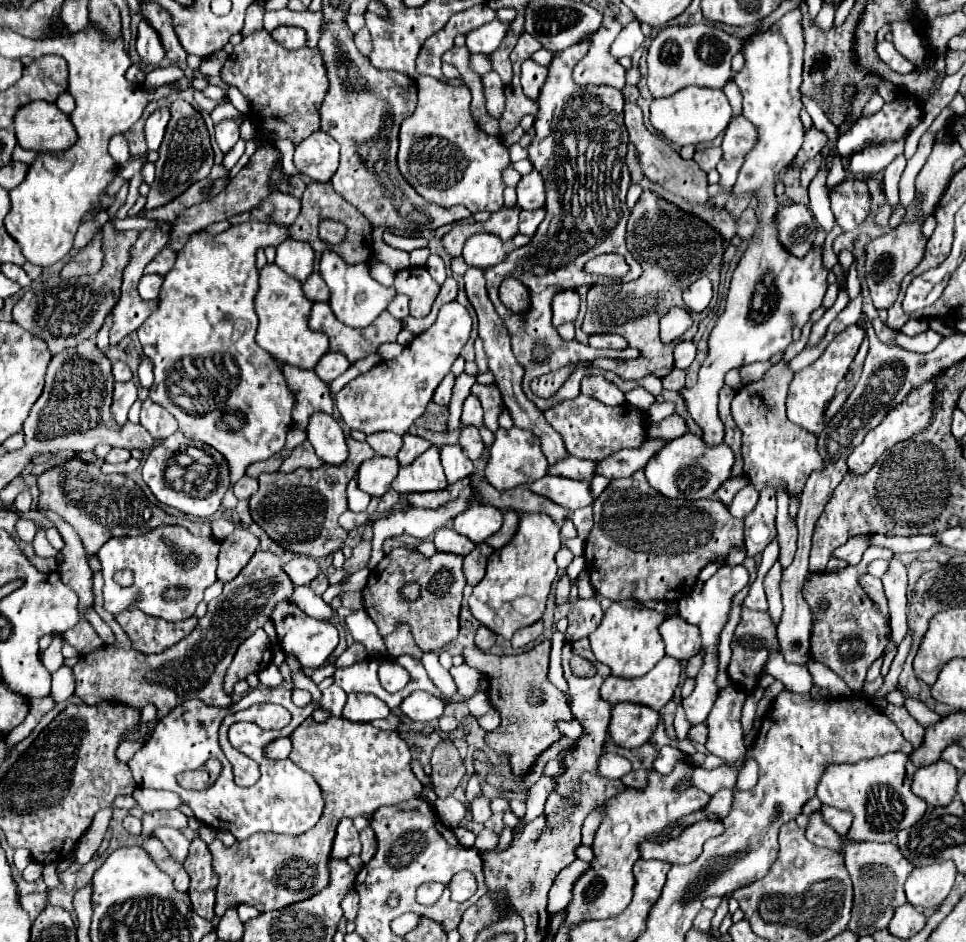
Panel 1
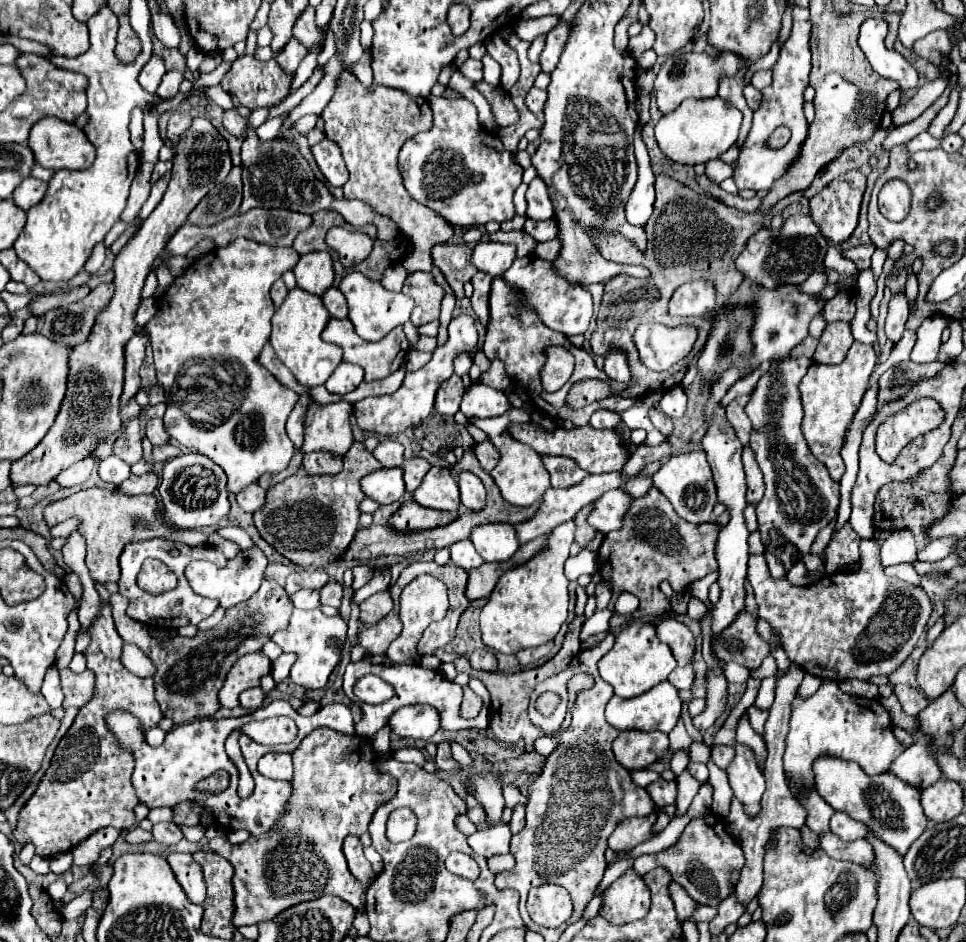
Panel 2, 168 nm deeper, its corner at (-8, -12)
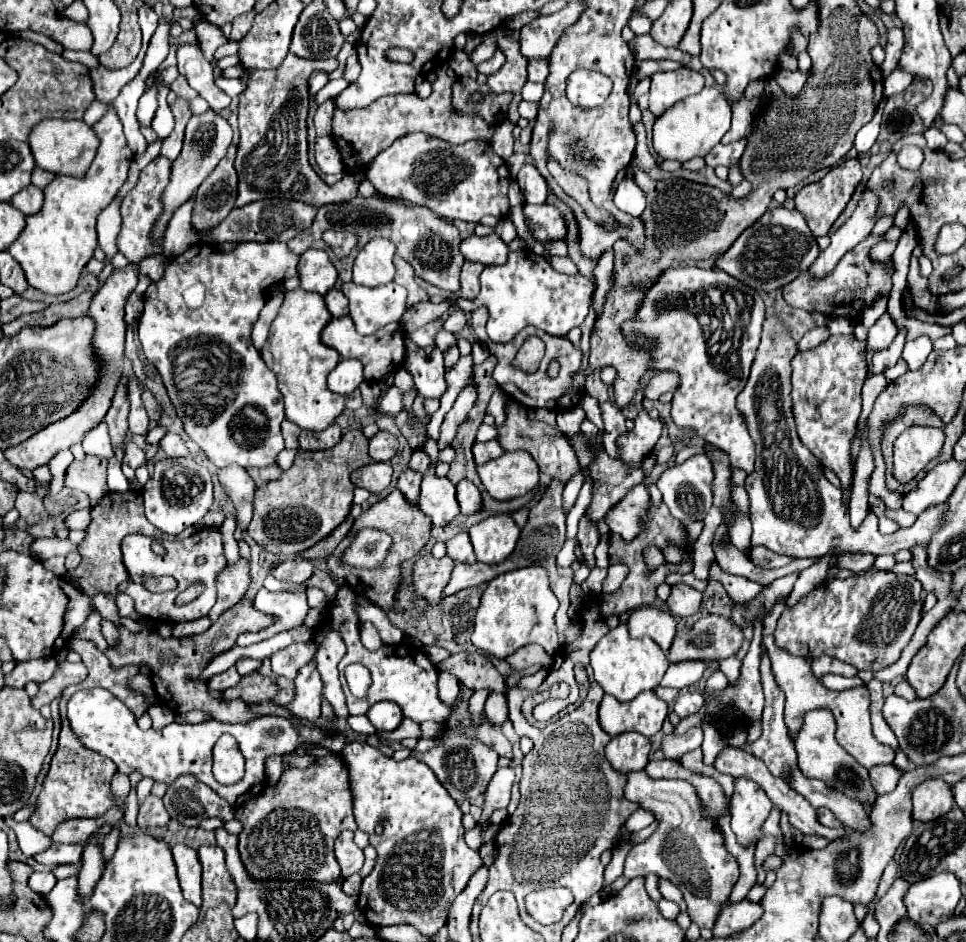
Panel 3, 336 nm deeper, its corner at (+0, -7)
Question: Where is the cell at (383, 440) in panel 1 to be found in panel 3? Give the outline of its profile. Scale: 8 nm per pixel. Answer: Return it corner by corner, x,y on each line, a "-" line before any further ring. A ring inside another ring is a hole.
380,430
370,438
370,458
376,462
390,462
390,458
396,454
398,440
390,432

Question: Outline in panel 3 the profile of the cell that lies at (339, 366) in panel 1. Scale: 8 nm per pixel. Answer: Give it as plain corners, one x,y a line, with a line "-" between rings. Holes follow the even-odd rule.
340,360
340,364
328,376
328,388
340,396
348,396
360,386
362,380
364,380
362,362

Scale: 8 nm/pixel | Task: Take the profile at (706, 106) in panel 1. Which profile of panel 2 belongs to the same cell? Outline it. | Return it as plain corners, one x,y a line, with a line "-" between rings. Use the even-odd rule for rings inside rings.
720,97
684,99
684,103
678,105
672,113
662,115
654,131
656,131
656,141
666,157
678,163
696,165
716,159
720,153
728,151
738,139
740,123
742,123
742,113

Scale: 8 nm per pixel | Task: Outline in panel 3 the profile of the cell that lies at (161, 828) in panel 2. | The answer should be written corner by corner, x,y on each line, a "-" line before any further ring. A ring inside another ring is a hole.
148,794
146,800
140,804
138,808
138,826
140,828
158,828
158,826
166,826
170,820
162,798

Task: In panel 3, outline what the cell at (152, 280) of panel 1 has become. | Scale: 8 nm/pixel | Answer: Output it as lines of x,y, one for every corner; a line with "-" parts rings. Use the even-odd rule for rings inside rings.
194,198
184,202
168,222
166,234
164,234
164,256
174,258
180,256
184,250
188,250
192,244
198,242
198,234
192,228
192,206

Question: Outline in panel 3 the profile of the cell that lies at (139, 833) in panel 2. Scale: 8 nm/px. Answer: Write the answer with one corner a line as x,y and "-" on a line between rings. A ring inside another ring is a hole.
136,788
130,790
126,798
126,810
124,810
124,822
130,826
136,826
136,814
138,814
138,798
136,798

